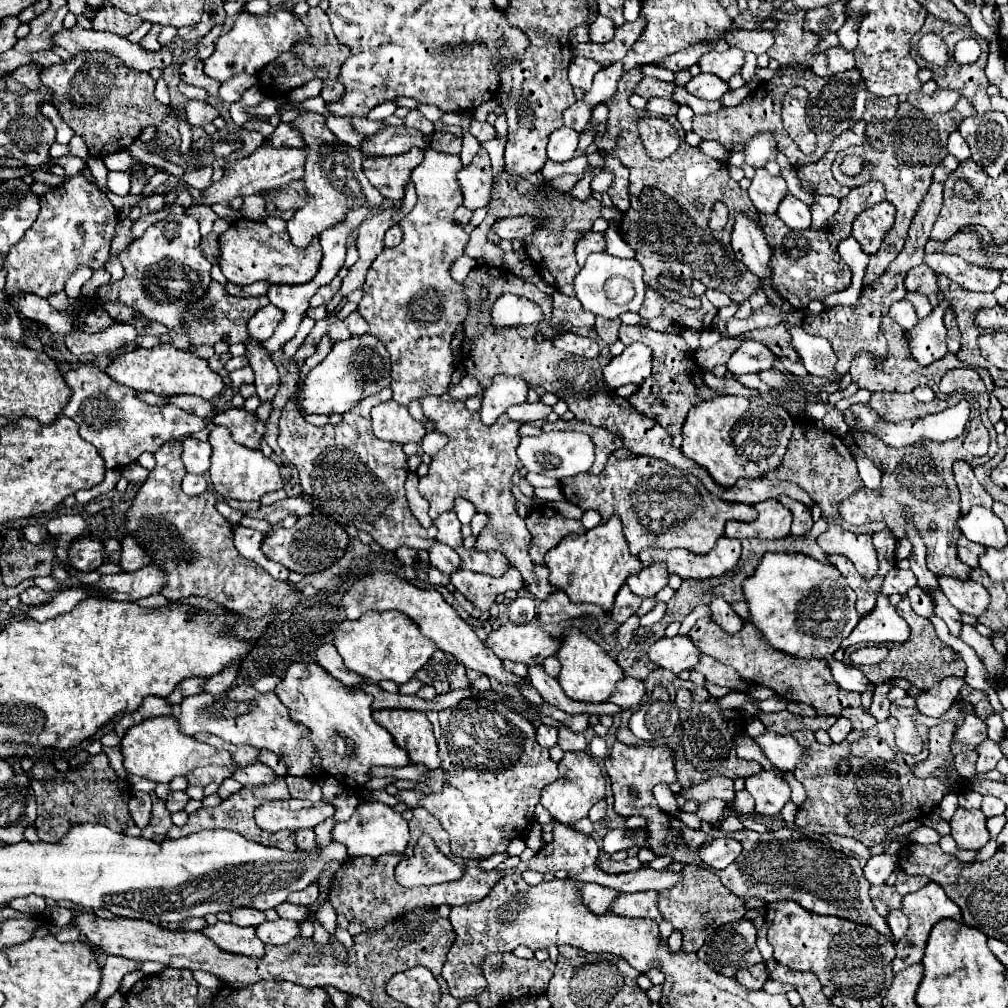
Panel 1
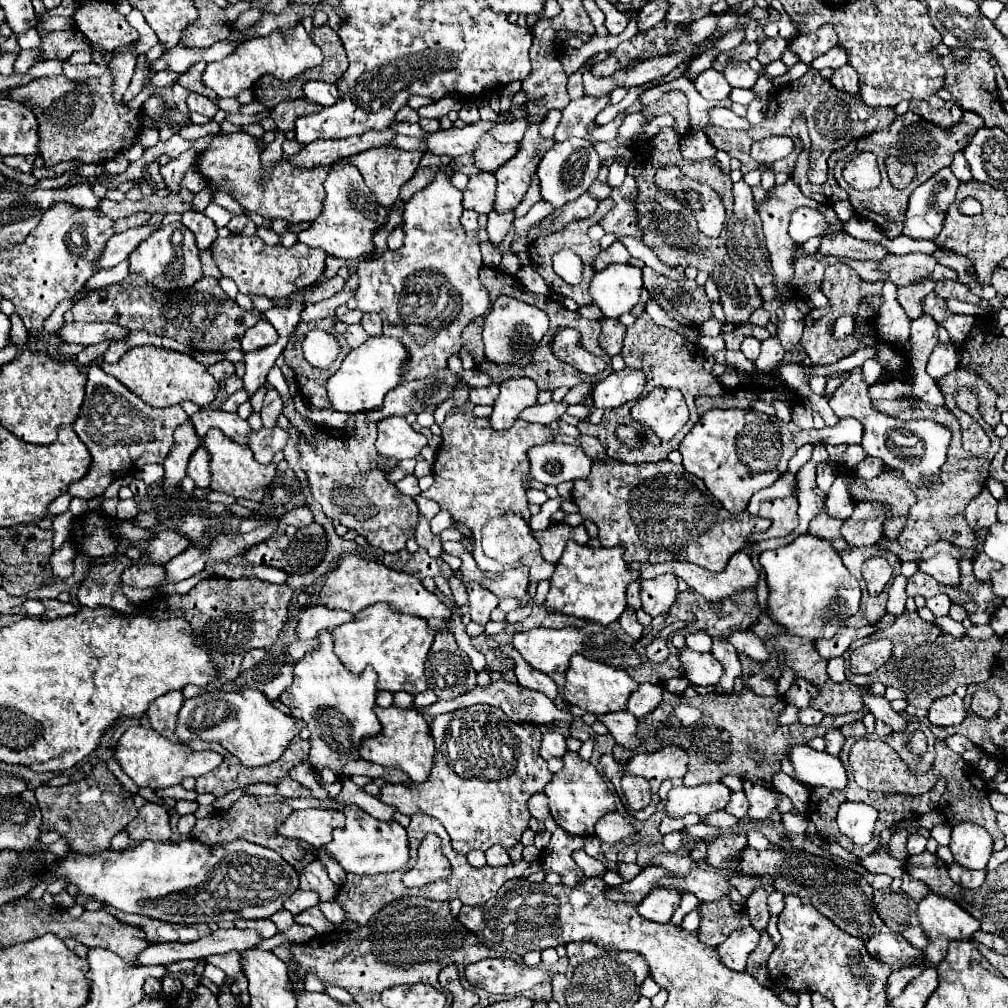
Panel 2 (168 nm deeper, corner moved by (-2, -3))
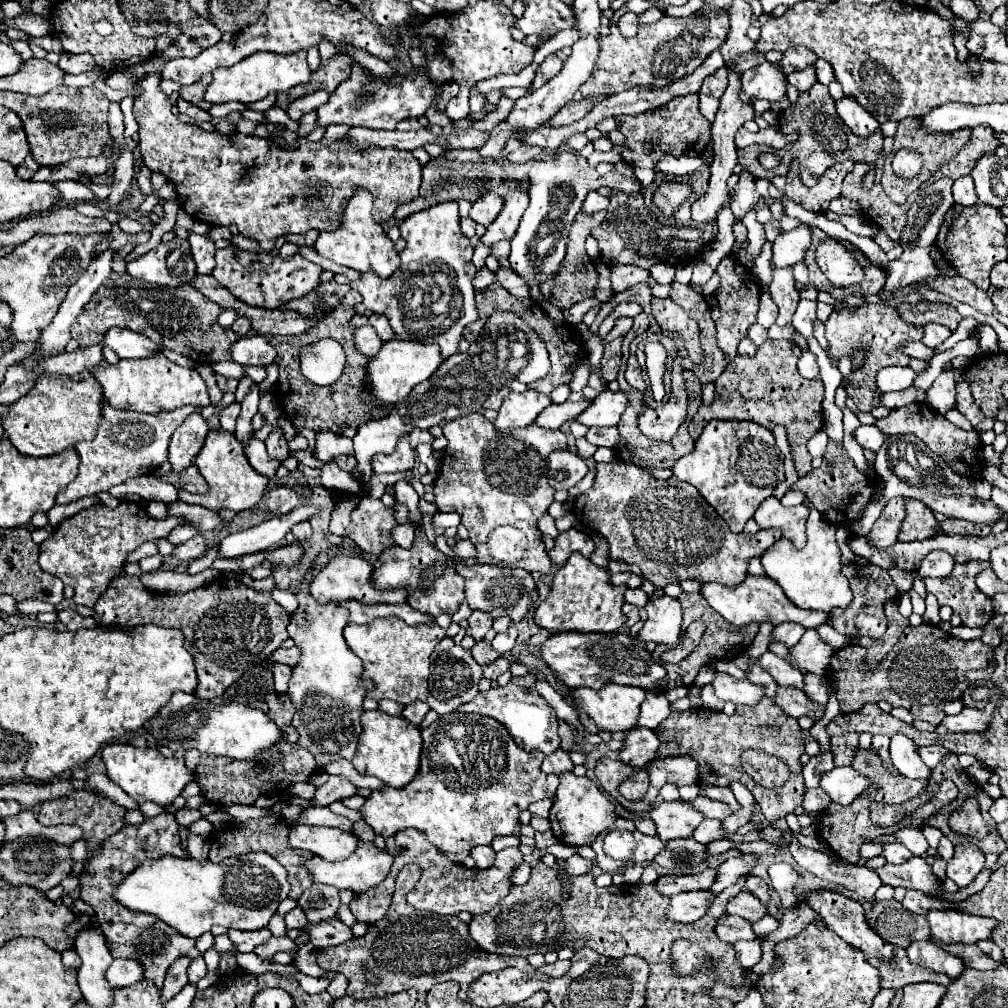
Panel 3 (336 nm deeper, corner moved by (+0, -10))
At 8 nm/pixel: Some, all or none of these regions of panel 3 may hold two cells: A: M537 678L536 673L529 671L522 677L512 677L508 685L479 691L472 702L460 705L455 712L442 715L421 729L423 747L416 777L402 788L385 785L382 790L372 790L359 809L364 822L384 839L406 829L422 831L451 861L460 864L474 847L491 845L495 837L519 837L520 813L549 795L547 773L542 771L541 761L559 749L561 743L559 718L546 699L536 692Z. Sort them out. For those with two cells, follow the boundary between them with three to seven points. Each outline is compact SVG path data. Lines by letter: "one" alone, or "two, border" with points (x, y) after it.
A: two, border (455, 712), (492, 716), (524, 749), (536, 749), (544, 755)

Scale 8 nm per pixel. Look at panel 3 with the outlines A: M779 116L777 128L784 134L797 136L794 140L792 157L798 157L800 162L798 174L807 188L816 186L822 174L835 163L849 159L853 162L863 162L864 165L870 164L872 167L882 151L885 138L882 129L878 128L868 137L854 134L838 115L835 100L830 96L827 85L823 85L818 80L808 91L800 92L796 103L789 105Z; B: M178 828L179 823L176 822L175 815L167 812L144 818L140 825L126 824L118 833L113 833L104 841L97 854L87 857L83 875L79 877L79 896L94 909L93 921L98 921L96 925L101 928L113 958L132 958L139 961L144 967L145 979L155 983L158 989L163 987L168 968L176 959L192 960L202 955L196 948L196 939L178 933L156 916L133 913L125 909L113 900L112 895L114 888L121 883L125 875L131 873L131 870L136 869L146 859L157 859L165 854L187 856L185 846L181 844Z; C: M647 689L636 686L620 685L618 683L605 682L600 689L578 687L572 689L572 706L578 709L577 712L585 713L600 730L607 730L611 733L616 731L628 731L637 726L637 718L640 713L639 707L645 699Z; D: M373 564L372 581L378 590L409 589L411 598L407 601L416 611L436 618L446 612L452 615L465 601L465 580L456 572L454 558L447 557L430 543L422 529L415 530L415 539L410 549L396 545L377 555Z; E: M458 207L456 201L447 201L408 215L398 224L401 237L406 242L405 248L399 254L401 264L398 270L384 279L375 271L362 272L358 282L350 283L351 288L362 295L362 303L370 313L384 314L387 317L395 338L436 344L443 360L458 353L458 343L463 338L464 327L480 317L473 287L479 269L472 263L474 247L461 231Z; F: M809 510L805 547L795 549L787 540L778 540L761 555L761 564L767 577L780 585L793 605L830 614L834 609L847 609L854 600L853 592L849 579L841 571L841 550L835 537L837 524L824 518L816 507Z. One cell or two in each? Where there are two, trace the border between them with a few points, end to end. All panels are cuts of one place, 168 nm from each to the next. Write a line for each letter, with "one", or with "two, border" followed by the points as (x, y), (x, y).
A: one
B: one
C: one
D: one
E: one
F: one

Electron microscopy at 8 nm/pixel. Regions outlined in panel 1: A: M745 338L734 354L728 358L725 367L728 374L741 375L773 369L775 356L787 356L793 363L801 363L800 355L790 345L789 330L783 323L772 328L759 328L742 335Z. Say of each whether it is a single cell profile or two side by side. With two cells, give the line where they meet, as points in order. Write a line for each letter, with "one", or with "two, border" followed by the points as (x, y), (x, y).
A: two, border (745, 340), (755, 339), (761, 342), (774, 356)

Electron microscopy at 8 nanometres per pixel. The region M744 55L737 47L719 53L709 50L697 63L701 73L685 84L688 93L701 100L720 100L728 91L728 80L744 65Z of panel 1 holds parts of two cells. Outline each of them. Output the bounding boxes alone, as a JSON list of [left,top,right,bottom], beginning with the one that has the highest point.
[[698,47,745,82],[685,73,728,101]]

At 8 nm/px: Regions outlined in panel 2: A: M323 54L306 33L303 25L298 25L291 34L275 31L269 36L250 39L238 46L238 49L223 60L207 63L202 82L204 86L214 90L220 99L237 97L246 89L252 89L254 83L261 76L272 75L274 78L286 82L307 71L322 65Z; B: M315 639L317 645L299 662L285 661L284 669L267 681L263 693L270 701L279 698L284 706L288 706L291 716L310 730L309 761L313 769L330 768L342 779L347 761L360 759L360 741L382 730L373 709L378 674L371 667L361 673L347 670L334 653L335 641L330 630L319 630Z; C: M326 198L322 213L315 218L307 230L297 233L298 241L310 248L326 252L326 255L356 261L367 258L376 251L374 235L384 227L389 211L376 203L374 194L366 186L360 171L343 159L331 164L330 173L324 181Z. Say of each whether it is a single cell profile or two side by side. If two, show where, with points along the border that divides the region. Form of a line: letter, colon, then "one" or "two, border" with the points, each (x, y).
A: one
B: two, border (295, 663), (292, 666), (292, 681), (279, 694), (279, 697)
C: one

